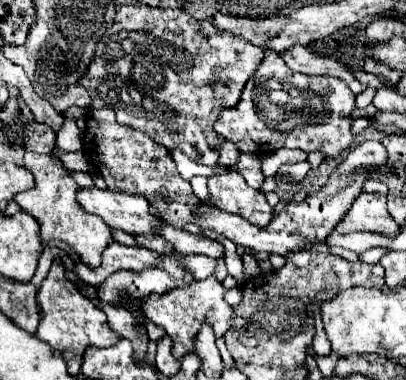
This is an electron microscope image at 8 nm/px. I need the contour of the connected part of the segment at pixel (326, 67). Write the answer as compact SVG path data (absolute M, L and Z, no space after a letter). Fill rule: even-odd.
M296 46L296 48L288 48L288 52L282 54L282 58L286 60L286 64L292 70L304 72L304 74L326 74L326 76L336 76L340 80L344 80L348 84L348 88L354 94L364 92L368 86L360 84L352 72L348 68L344 68L342 62L328 58L328 56L316 56L312 50L304 48L304 46Z

